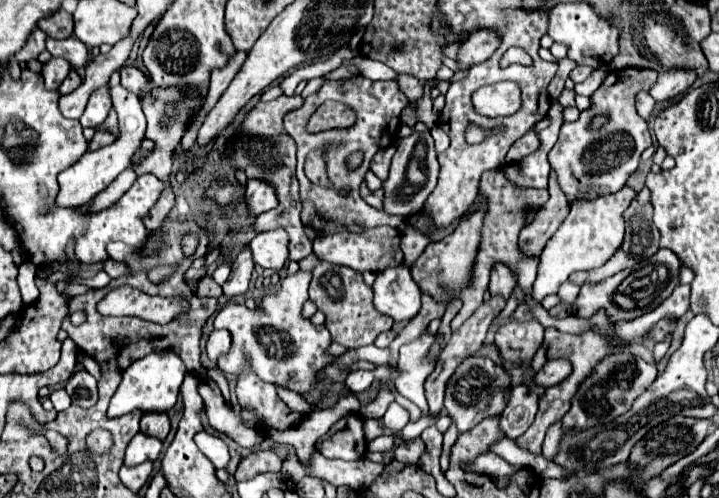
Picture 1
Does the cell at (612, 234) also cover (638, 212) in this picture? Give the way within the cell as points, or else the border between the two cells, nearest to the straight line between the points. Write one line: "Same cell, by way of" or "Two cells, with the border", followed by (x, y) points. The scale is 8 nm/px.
Two cells, with the border (568, 281), (570, 274), (574, 272), (601, 268), (618, 252), (625, 236), (624, 214), (638, 195), (638, 192)

